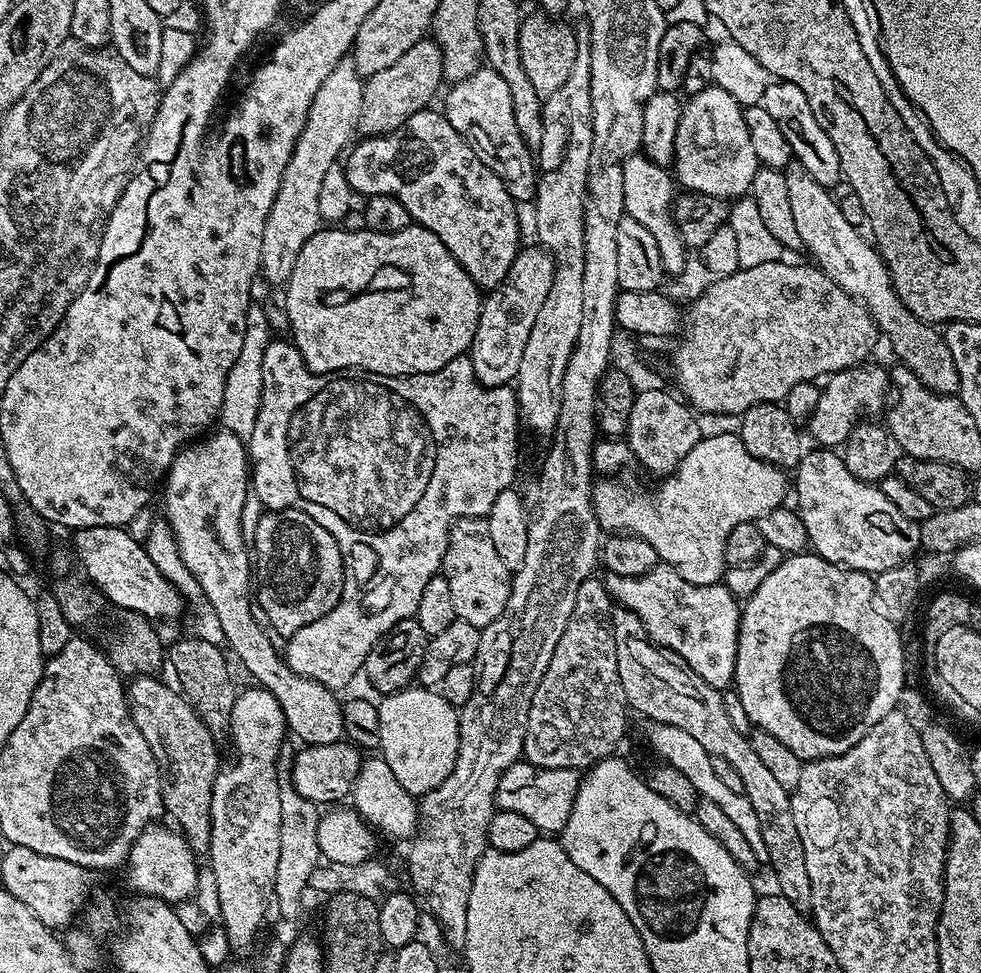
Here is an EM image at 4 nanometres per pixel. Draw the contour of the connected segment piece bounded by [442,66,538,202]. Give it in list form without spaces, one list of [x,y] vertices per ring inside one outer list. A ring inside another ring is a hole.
[[[481,66],[477,72],[470,74],[470,78],[462,78],[451,85],[448,93],[445,91],[444,105],[442,111],[445,118],[458,130],[458,134],[474,150],[476,157],[485,164],[506,186],[506,190],[517,202],[535,201],[536,185],[538,183],[538,171],[536,164],[532,161],[533,149],[524,141],[522,134],[518,130],[518,122],[514,122],[514,98],[510,98],[510,86],[506,86],[502,76],[493,68]]]

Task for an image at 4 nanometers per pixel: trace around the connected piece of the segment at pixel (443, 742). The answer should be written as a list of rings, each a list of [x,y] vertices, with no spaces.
[[[409,686],[400,692],[393,692],[379,701],[380,710],[380,738],[388,744],[388,753],[383,753],[383,760],[394,770],[400,785],[407,789],[414,798],[425,796],[430,790],[442,786],[446,778],[456,765],[458,750],[460,749],[460,717],[457,709],[451,708],[442,697],[439,691],[429,690],[423,686]]]

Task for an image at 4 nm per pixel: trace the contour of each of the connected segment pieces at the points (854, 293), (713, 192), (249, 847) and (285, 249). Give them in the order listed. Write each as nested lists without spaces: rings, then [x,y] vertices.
[[[793,167],[785,180],[795,227],[803,247],[808,248],[809,254],[813,256],[811,259],[815,267],[821,268],[838,287],[846,290],[846,294],[867,308],[877,329],[883,335],[884,332],[888,335],[888,344],[893,354],[900,359],[897,361],[912,371],[925,388],[931,392],[959,393],[958,370],[954,366],[950,346],[946,346],[943,335],[933,325],[925,324],[902,302],[873,241],[848,221],[847,214],[836,205],[833,193],[814,182],[814,178],[810,178],[803,168]]]
[[[715,86],[704,88],[692,101],[683,105],[676,141],[674,142],[674,176],[679,187],[684,190],[695,189],[705,196],[733,198],[749,191],[757,169],[761,167],[760,159],[754,154],[754,146],[750,143],[750,130],[746,130],[744,108],[724,89]]]
[[[251,686],[239,693],[230,718],[230,741],[236,747],[236,760],[223,765],[216,774],[214,790],[210,798],[210,846],[206,859],[212,863],[211,879],[216,881],[214,899],[220,907],[220,920],[229,946],[236,952],[244,952],[256,940],[256,934],[264,924],[264,915],[273,899],[275,875],[278,874],[278,854],[281,845],[282,801],[279,794],[278,761],[280,747],[286,737],[284,715],[272,692]]]
[[[348,58],[330,70],[330,78],[326,78],[318,94],[314,94],[308,121],[290,154],[290,162],[278,186],[274,206],[270,206],[270,214],[262,230],[260,266],[262,276],[269,280],[269,285],[287,285],[302,246],[315,232],[321,231],[318,189],[322,186],[322,178],[326,178],[326,170],[330,170],[330,166],[337,163],[345,149],[353,143],[352,131],[355,133],[358,128],[363,97],[364,80],[356,65]]]

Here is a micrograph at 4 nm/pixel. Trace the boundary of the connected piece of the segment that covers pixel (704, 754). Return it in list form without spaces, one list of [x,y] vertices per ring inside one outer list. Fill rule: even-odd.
[[[649,723],[648,740],[656,747],[656,754],[664,762],[671,762],[690,782],[694,782],[696,792],[699,797],[714,802],[718,805],[726,815],[733,820],[734,826],[738,826],[738,830],[742,830],[742,834],[746,837],[746,842],[750,842],[757,861],[764,862],[768,859],[768,851],[766,850],[766,842],[762,842],[762,834],[758,826],[758,814],[754,814],[754,806],[750,806],[747,796],[744,794],[734,794],[734,790],[730,790],[725,784],[718,779],[718,774],[714,774],[714,766],[712,765],[712,756],[702,746],[687,734],[686,731],[669,724],[653,724]]]

